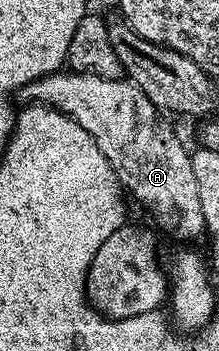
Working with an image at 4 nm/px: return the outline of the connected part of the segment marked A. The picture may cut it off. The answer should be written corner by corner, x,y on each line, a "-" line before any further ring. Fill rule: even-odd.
80,72
65,73
46,74
40,79
40,101
60,114
68,114
96,140
103,156
113,160
113,164
116,164
121,172
121,177
141,199
153,207
151,216
161,221
163,226
169,227
176,234
193,232
199,228
201,222
201,206
197,203
200,190
199,174
195,166
193,170
193,162
189,159
184,144
177,139
176,132
161,119
161,114
157,111
158,103
156,101
153,103
145,95
146,91
136,82
126,80
124,77
104,78

